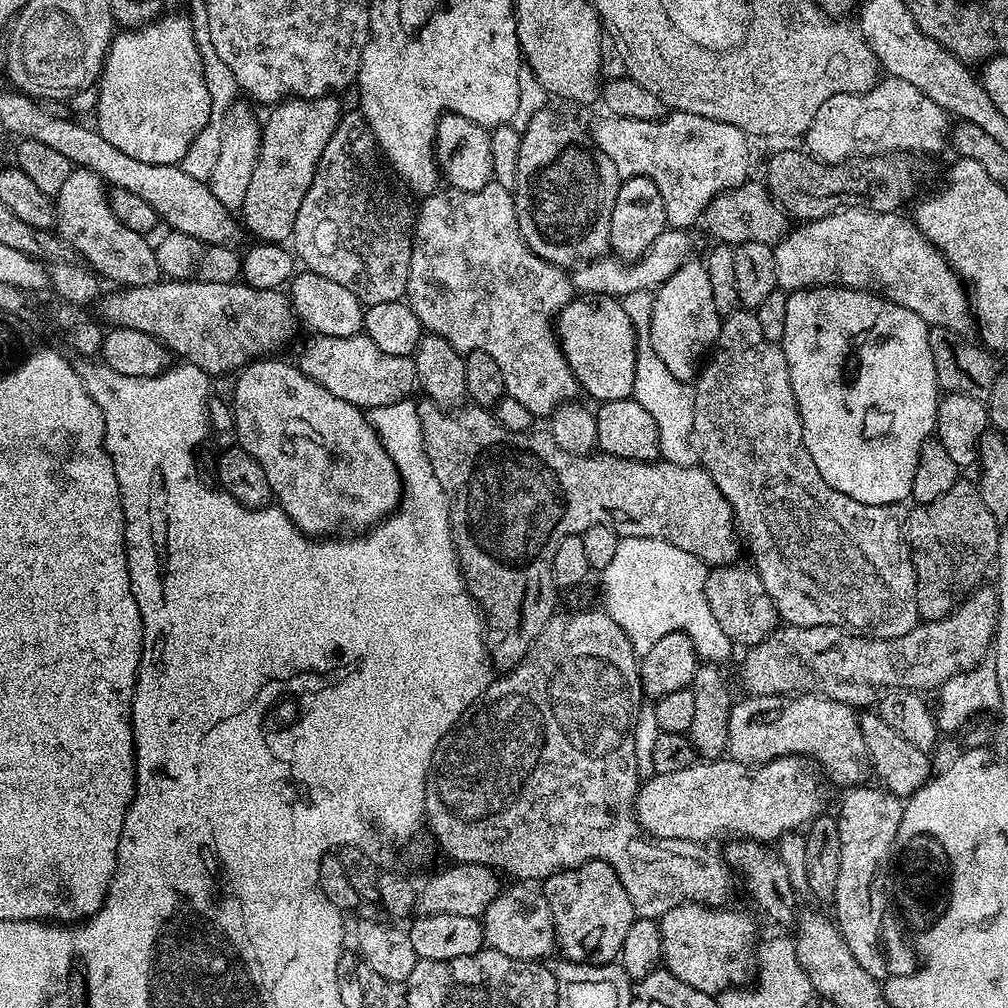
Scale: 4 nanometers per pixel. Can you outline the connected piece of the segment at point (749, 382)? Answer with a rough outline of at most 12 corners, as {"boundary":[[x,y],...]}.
{"boundary":[[723,317],[692,398],[785,625],[921,623],[901,517],[818,474],[790,370]]}

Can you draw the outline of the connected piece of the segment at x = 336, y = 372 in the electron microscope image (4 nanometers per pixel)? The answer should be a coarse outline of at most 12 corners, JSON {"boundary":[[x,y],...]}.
{"boundary":[[363,334],[313,335],[298,366],[334,398],[371,410],[417,391],[412,356]]}

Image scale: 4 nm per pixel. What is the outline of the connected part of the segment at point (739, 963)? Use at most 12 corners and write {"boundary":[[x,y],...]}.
{"boundary":[[689,902],[660,917],[662,964],[709,994],[749,983],[750,913]]}

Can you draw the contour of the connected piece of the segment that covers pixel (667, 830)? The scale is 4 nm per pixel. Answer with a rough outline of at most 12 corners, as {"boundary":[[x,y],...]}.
{"boundary":[[712,758],[647,777],[657,840],[776,842],[827,809],[817,765]]}

